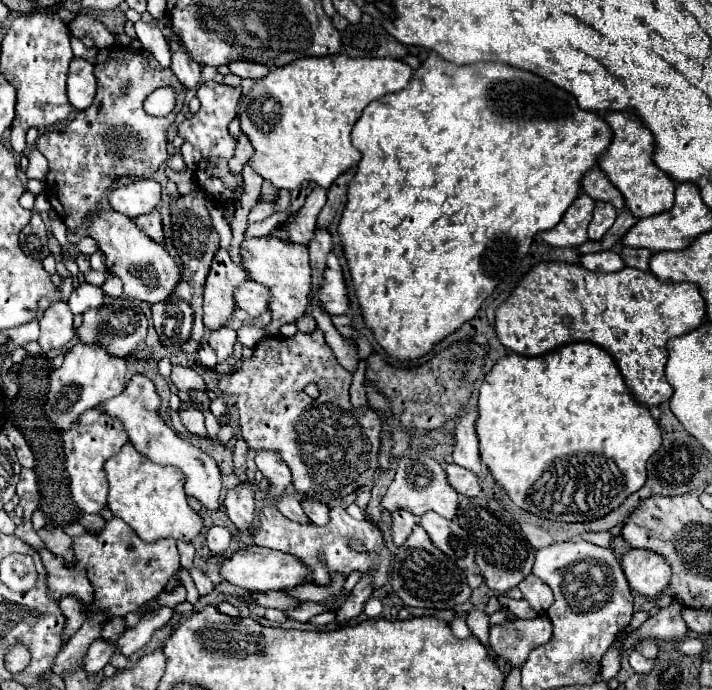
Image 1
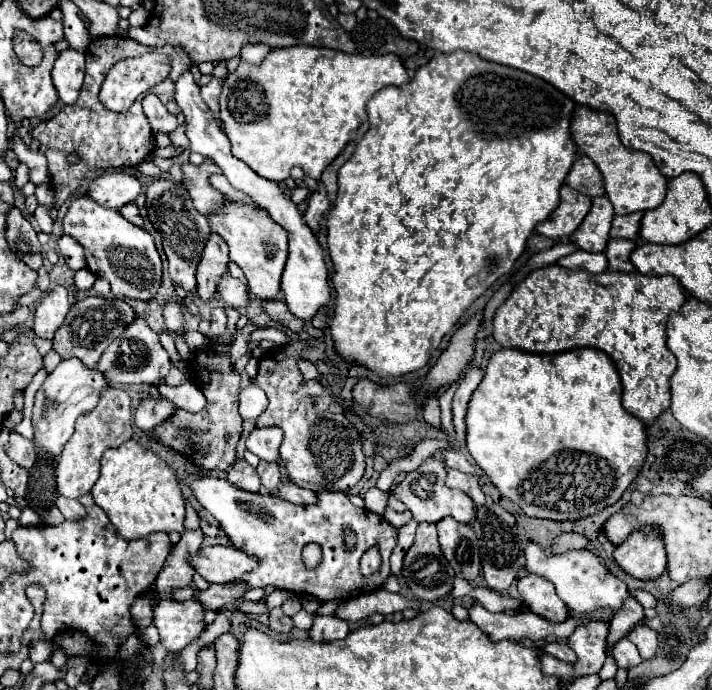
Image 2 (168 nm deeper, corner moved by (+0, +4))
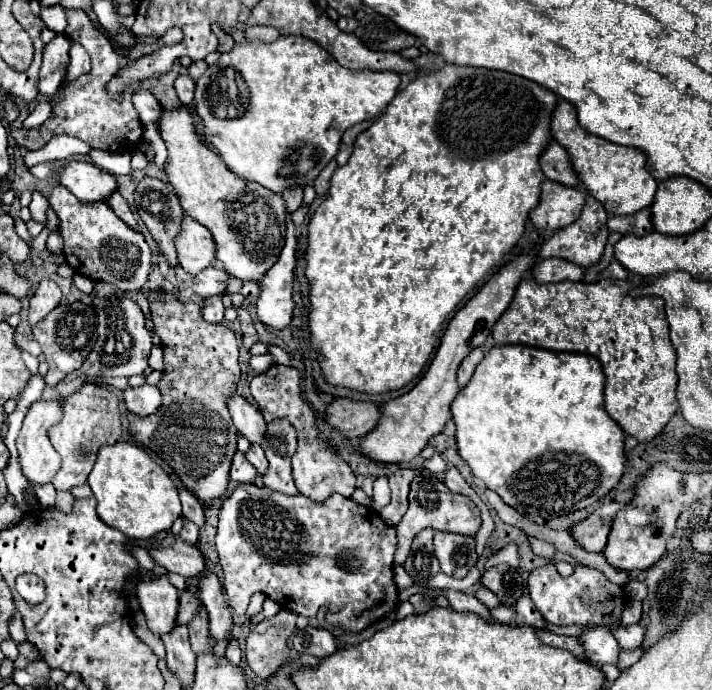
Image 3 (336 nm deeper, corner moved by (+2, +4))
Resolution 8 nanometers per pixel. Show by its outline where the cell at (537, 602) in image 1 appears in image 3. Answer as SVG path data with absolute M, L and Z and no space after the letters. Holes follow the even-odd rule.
M552 564L534 568L528 576L528 594L538 612L552 624L618 624L626 606L624 590L612 584L600 570L578 566L572 576L562 578Z

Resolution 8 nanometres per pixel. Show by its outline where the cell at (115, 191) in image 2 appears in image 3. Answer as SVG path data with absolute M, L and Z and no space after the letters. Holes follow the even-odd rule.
M84 160L68 162L60 182L82 202L104 202L118 190L116 176Z

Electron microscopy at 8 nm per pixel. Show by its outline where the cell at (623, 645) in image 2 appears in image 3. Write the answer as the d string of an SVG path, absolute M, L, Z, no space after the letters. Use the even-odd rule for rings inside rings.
M596 626L592 630L586 630L580 638L582 638L582 644L586 644L586 654L590 656L592 664L602 666L602 664L618 662L622 648L618 640L612 636L612 632L608 632L606 628Z

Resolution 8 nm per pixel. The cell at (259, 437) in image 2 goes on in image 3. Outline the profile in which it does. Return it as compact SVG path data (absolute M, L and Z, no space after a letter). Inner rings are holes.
M238 394L228 400L228 408L238 434L244 436L250 442L250 446L260 446L262 440L266 438L266 420L258 412L258 408L248 404Z

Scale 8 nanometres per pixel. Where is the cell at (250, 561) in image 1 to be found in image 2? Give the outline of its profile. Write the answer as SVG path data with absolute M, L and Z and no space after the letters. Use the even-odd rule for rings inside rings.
M232 546L200 548L200 552L190 556L188 562L192 562L192 568L210 584L228 584L230 580L244 576L256 566L254 556L236 552L236 548Z

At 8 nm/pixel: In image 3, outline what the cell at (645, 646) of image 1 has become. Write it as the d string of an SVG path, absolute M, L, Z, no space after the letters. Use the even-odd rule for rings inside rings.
M634 624L634 626L620 626L616 632L614 632L618 644L622 646L622 650L636 650L642 646L644 642L644 630L640 628L640 624Z

